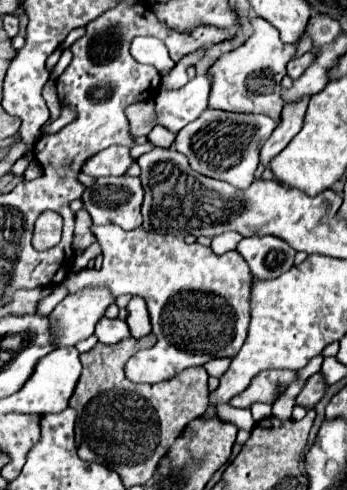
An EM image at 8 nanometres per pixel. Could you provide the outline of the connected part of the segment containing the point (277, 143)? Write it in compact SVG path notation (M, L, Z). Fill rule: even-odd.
M304 97L300 102L285 103L281 112L281 122L271 134L271 138L261 148L261 162L269 164L271 158L275 158L291 140L293 136L303 128L303 118L309 103L309 97Z

